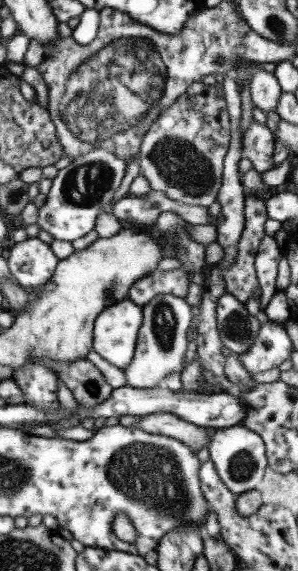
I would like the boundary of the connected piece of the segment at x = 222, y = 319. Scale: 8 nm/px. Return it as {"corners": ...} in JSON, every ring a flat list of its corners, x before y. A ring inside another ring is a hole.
{"corners":[[224,293,218,297,216,305,216,329,222,345,240,355,248,351,260,325,256,323,256,317,248,315,244,303,240,303,232,293]]}

